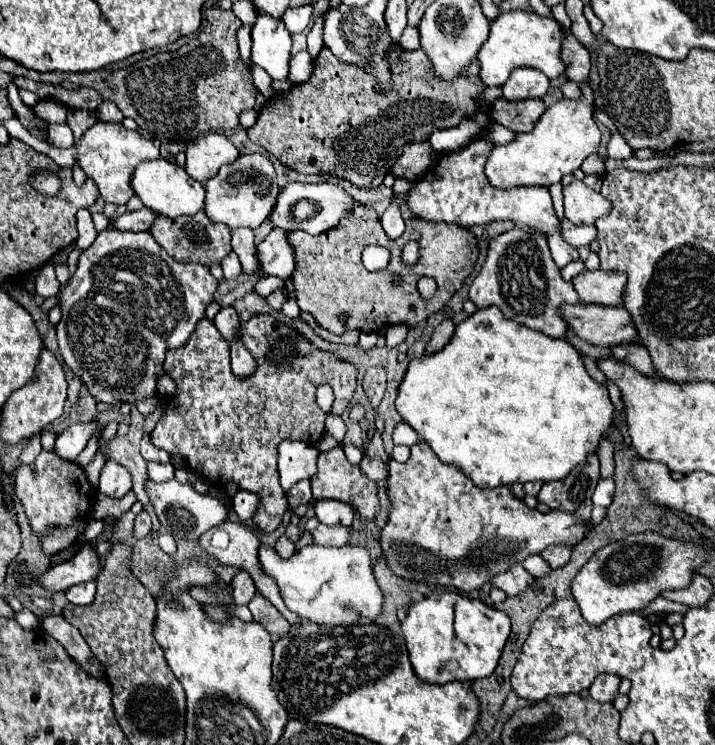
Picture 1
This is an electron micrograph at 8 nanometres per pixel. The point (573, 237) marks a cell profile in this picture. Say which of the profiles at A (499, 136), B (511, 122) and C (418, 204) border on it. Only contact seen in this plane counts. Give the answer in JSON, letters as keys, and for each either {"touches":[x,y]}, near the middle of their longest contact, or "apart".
{"A":"apart","B":"apart","C":{"touches":[564,239]}}

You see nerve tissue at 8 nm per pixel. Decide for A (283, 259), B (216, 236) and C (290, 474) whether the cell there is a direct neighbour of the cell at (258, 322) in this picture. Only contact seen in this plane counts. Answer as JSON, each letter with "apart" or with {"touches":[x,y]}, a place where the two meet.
{"A":"apart","B":"apart","C":{"touches":[277,457]}}

